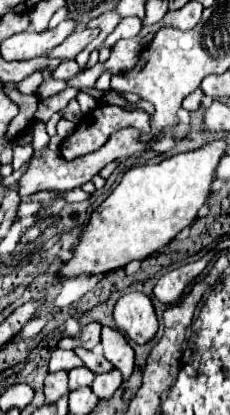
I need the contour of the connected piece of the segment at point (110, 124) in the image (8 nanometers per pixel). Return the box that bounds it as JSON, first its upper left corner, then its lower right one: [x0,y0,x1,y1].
[61,105,149,161]

